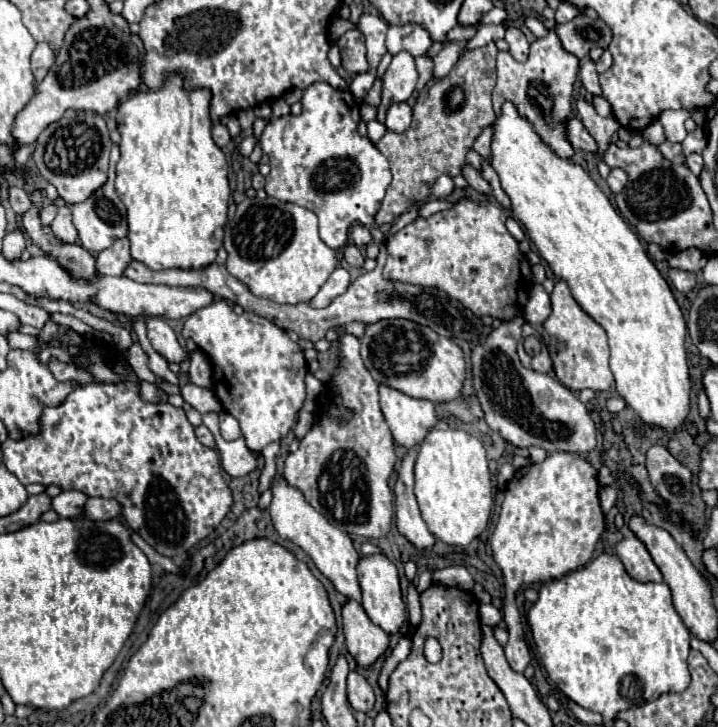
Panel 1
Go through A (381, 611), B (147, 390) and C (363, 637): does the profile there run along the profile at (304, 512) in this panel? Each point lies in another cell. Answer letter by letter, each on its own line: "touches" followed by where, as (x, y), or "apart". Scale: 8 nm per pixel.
A: touches (358, 579)
B: apart
C: touches (355, 600)

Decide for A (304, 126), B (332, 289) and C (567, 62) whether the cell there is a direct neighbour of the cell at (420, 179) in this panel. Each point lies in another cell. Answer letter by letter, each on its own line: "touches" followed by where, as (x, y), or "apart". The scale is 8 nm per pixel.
A: touches (388, 185)
B: apart
C: touches (494, 85)

